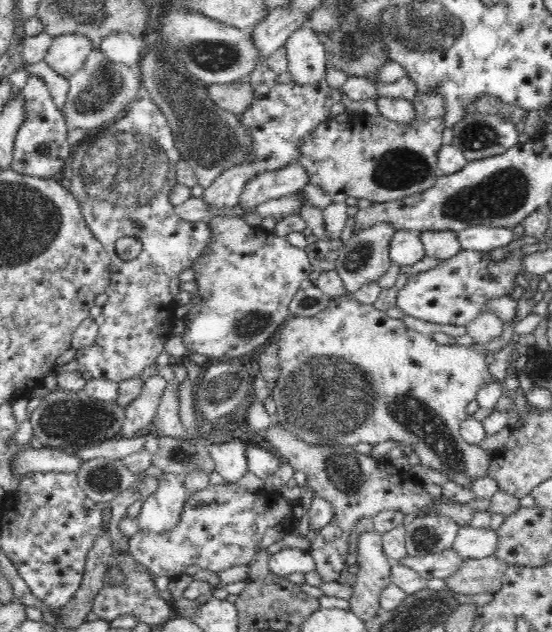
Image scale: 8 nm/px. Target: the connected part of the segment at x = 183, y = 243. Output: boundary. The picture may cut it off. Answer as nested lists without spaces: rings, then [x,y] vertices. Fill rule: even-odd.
[[[148,95],[139,96],[136,100],[129,103],[127,109],[118,116],[116,119],[109,123],[107,127],[97,130],[95,134],[88,136],[87,139],[76,144],[76,150],[72,151],[70,162],[72,163],[74,176],[71,179],[71,185],[69,190],[74,194],[74,197],[80,203],[80,210],[82,215],[94,234],[94,237],[98,238],[100,245],[107,251],[111,259],[111,275],[110,283],[106,288],[105,293],[109,295],[109,298],[101,314],[95,319],[95,322],[99,325],[98,335],[94,340],[94,343],[86,348],[77,350],[75,355],[75,361],[82,365],[86,371],[90,372],[93,379],[104,379],[108,381],[116,381],[118,384],[121,382],[138,378],[144,373],[147,367],[155,364],[158,359],[158,355],[162,355],[164,352],[164,345],[166,341],[172,336],[172,323],[176,320],[174,311],[179,306],[175,303],[178,293],[180,293],[180,284],[183,283],[178,277],[184,269],[192,268],[200,259],[200,255],[204,253],[204,249],[210,245],[212,241],[211,229],[207,222],[204,221],[184,221],[180,219],[178,214],[174,212],[174,206],[170,202],[170,191],[176,187],[176,175],[175,169],[177,164],[181,160],[180,152],[174,144],[174,138],[172,137],[172,128],[164,116],[164,112],[158,108],[158,105],[154,103],[152,98]]]

